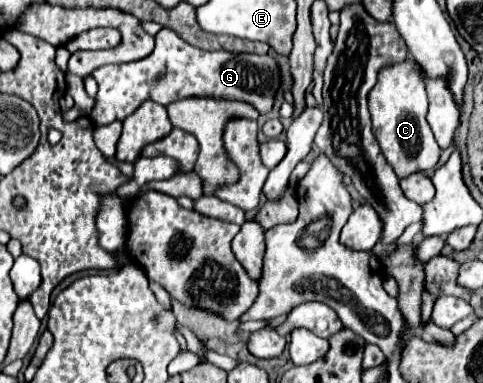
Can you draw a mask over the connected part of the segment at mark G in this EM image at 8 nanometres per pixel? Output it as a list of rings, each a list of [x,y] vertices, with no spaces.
[[[172,29],[156,35],[156,49],[146,59],[122,65],[104,65],[94,73],[98,81],[96,107],[90,113],[94,125],[110,125],[114,119],[124,121],[146,99],[170,105],[188,97],[212,97],[226,101],[244,101],[266,115],[274,107],[274,95],[280,89],[280,67],[270,55],[204,51],[180,39]]]

